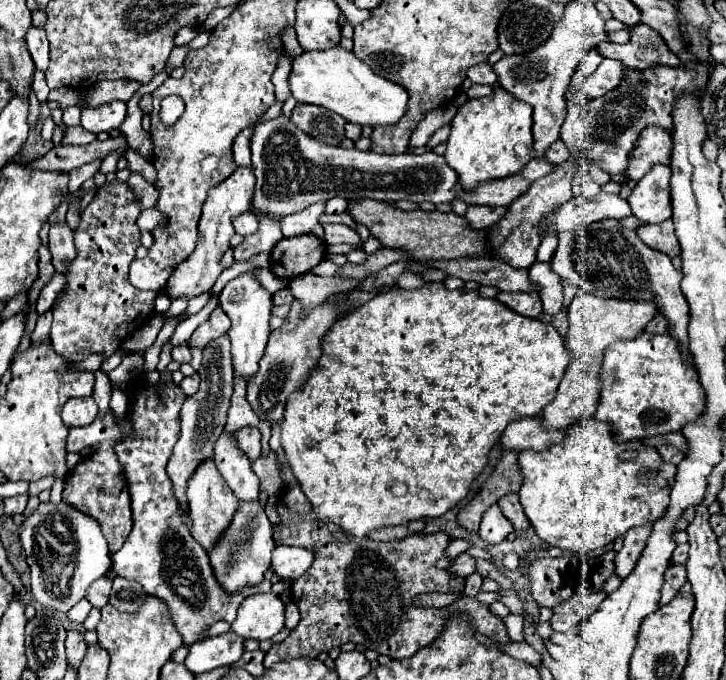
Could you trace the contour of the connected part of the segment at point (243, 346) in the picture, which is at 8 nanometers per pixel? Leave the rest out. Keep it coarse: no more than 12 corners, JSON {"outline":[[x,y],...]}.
{"outline":[[250,273],[220,307],[232,321],[234,375],[250,381],[268,343],[272,295]]}

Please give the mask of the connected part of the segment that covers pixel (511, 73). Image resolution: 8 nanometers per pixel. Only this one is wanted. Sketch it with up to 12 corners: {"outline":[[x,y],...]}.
{"outline":[[590,1],[568,3],[542,45],[504,55],[498,83],[534,107],[534,159],[560,137],[564,93],[608,37]]}

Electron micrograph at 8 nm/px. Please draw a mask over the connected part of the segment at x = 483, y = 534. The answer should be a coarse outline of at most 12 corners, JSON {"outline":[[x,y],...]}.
{"outline":[[492,505],[480,523],[484,543],[502,543],[514,527]]}

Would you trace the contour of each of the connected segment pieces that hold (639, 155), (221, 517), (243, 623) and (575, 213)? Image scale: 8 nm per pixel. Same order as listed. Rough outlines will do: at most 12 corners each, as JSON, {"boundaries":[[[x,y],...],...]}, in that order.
{"boundaries":[[[646,127],[630,153],[626,177],[642,179],[656,163],[670,163],[672,137]],[[212,459],[190,475],[192,535],[212,547],[238,499]],[[278,595],[242,601],[232,631],[272,639],[284,627]],[[620,195],[572,197],[546,223],[576,231],[602,219],[628,217]]]}

